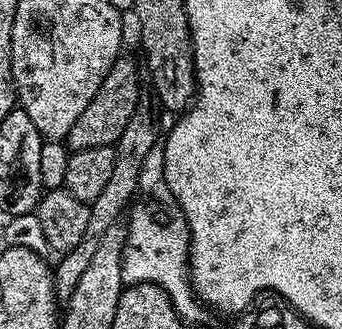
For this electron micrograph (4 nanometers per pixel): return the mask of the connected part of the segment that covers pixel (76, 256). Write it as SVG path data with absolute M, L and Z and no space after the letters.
M138 110L134 114L134 118L130 118L130 122L126 122L126 130L122 130L122 138L118 138L118 142L114 145L116 154L114 156L114 171L110 173L110 182L106 182L102 194L98 194L98 198L94 198L94 202L90 205L90 223L86 226L86 234L82 234L82 242L78 242L78 246L74 246L74 250L63 253L59 257L60 265L55 265L54 275L56 278L56 298L57 301L67 302L74 294L74 286L78 286L78 281L82 279L82 273L88 269L89 263L94 253L98 251L98 246L102 246L102 238L106 234L106 230L110 230L117 225L120 215L125 215L124 207L132 200L132 195L136 192L136 187L140 184L140 175L144 172L144 163L148 160L148 155L152 152L152 147L157 147L158 136L156 140L156 120L150 113L145 110Z

